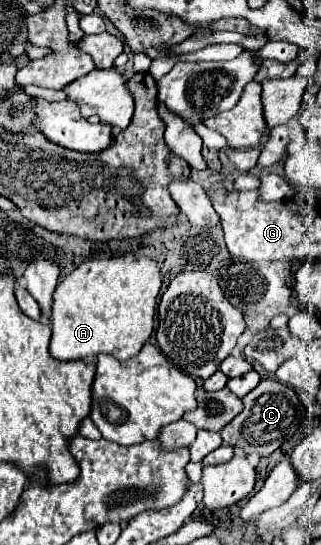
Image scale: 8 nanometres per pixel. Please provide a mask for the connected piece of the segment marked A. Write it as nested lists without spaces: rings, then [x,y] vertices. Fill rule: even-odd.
[[[141,255],[89,259],[71,271],[59,285],[57,277],[59,265],[53,259],[33,259],[23,273],[23,285],[33,299],[39,301],[43,317],[51,311],[53,335],[49,353],[55,359],[95,361],[99,353],[107,353],[119,361],[127,361],[141,351],[153,333],[155,305],[161,289],[161,271],[155,261]]]

